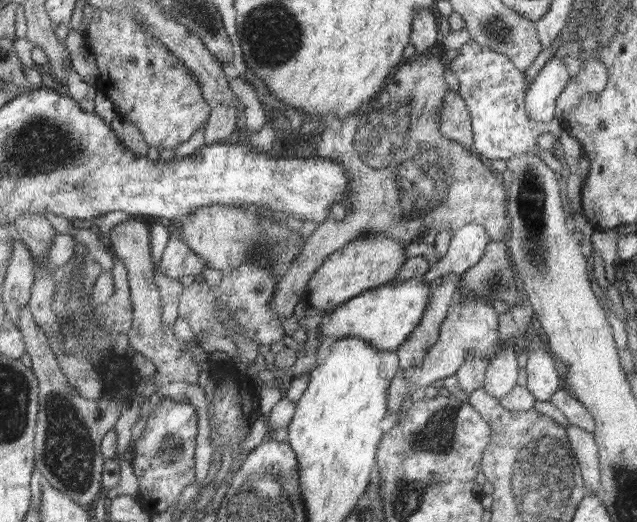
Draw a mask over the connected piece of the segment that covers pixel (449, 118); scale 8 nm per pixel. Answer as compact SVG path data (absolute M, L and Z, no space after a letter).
M448 89L442 103L442 119L441 130L446 138L458 142L470 151L474 150L471 116L464 98L457 91Z

